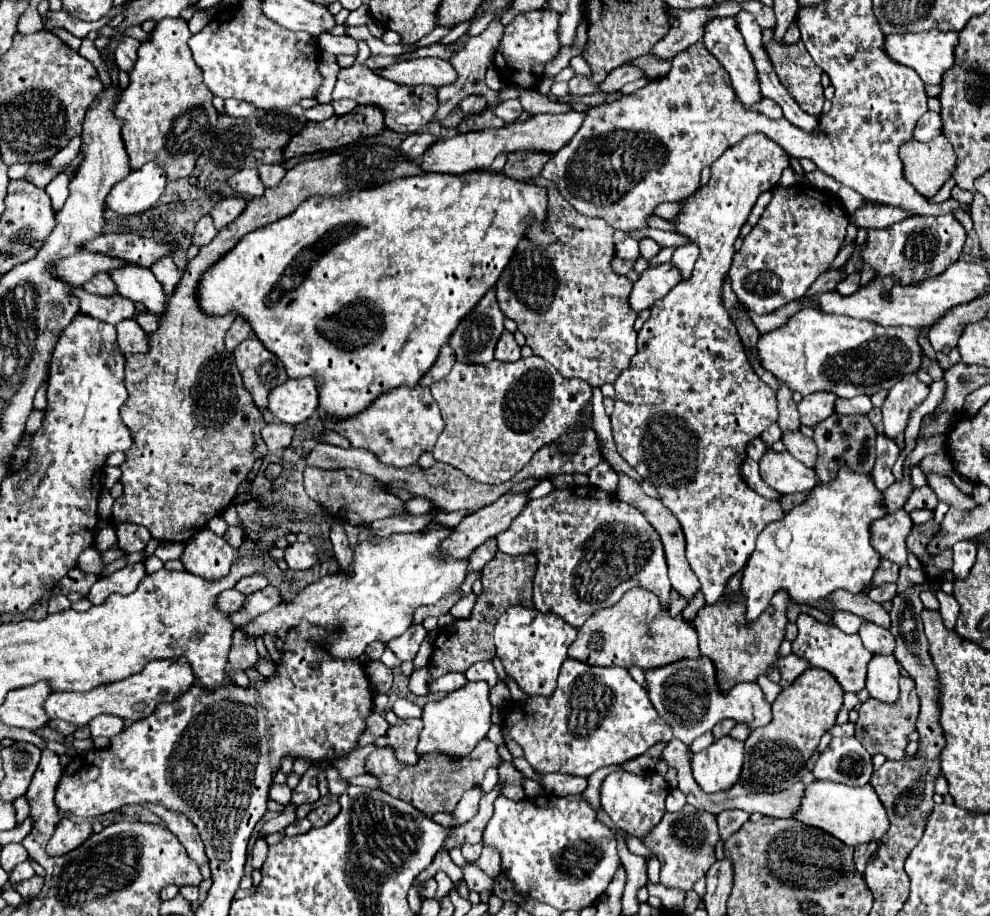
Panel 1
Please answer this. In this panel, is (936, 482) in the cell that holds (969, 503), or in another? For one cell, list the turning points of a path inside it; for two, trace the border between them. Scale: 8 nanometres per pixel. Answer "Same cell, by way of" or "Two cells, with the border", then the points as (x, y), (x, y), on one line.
Same cell, by way of (952, 496)

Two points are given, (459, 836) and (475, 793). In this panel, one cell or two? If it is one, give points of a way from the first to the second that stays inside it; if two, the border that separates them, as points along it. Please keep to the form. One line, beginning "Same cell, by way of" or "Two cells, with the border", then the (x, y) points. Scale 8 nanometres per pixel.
Two cells, with the border (457, 824), (466, 824), (471, 818), (475, 817), (480, 799), (484, 794)

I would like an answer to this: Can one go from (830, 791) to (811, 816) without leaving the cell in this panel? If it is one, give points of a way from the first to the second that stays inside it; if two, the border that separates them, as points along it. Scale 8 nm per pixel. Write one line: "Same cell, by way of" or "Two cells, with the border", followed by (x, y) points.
Same cell, by way of (824, 805)

